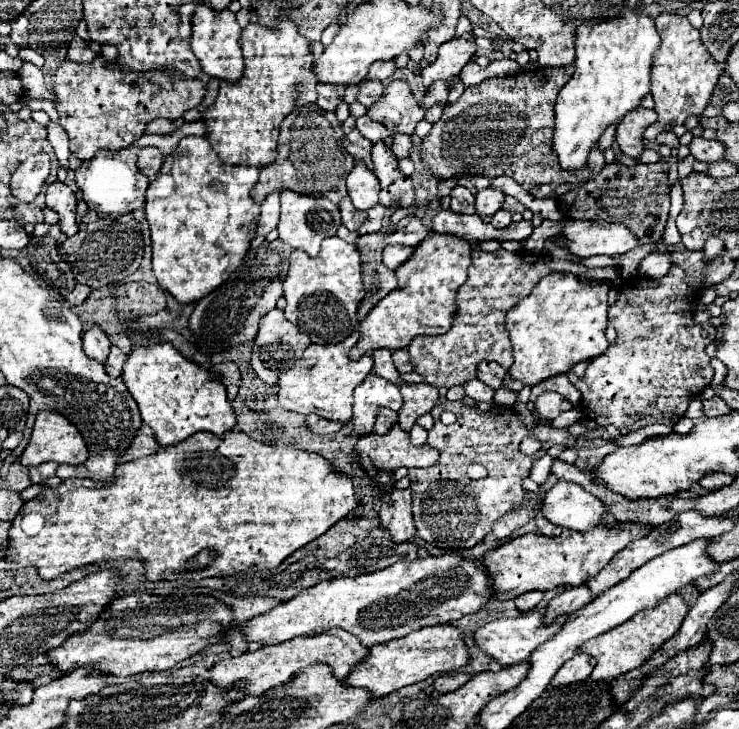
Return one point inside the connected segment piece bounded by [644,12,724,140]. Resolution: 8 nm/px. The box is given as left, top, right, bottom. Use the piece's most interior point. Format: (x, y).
(683, 75)

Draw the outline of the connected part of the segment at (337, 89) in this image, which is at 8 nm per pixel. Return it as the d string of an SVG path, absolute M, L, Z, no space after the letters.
M318 84L316 86L316 92L318 92L318 100L316 104L322 108L322 110L336 110L336 106L342 102L342 94L344 94L344 88L346 86L322 86Z

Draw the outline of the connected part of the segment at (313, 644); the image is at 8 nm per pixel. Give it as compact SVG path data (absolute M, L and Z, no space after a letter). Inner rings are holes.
M332 628L316 636L302 636L290 642L282 642L278 646L262 646L256 652L244 652L242 656L226 658L212 666L208 680L218 688L226 690L226 700L234 702L234 700L242 700L244 696L264 694L264 690L270 690L274 686L288 682L300 668L306 668L312 664L328 664L332 668L332 674L338 680L342 680L350 674L354 664L366 658L366 654L368 654L368 648L358 644L358 638L354 638L350 632L342 628Z

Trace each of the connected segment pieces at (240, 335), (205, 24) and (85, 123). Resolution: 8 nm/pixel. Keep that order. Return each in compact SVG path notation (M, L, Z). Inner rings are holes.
M264 242L262 246L258 248L250 248L244 256L244 262L236 268L234 276L230 276L218 290L214 290L212 294L208 294L204 300L200 300L196 306L194 306L194 312L188 320L188 328L190 328L190 334L194 338L192 342L192 348L200 354L214 354L214 352L224 352L224 350L230 350L234 346L240 346L248 340L254 340L256 338L256 332L258 332L258 322L260 318L270 312L278 298L282 296L282 282L288 274L288 256L292 250L286 250L282 252L280 246L284 246L282 242Z
M198 6L198 10L194 12L194 30L192 30L192 50L196 54L196 58L200 60L202 70L212 76L212 78L220 78L220 80L228 80L228 82L238 82L244 74L244 58L242 58L242 50L240 50L240 24L236 22L236 14L230 10L210 10L208 6Z
M96 56L88 64L64 60L54 74L54 92L58 96L56 110L60 114L60 126L70 138L70 152L80 160L90 160L94 158L96 150L118 152L122 148L128 148L144 134L144 128L152 118L180 118L186 110L196 108L202 102L206 88L198 78L186 80L162 72L150 72L150 78L144 78L142 74L116 76L116 64L104 60L102 56Z

